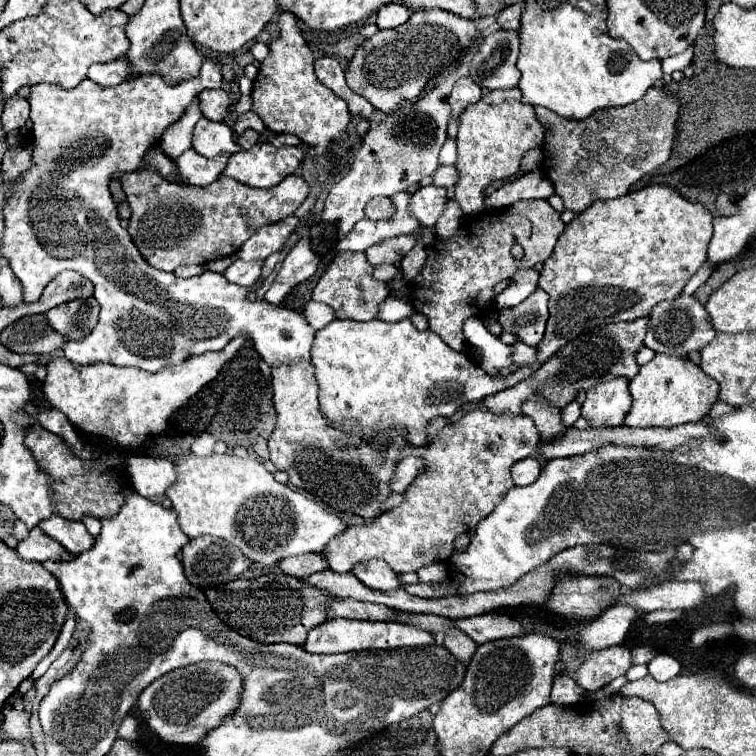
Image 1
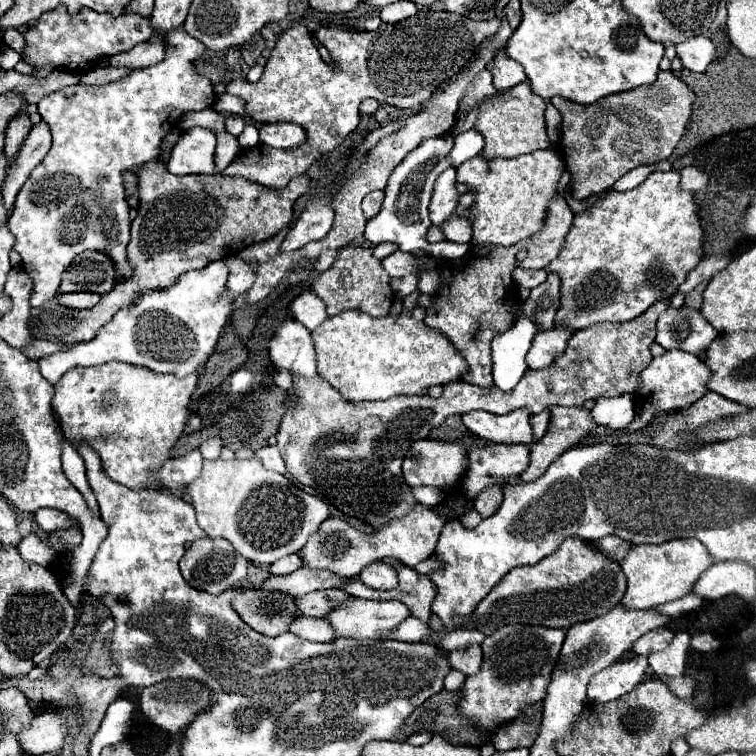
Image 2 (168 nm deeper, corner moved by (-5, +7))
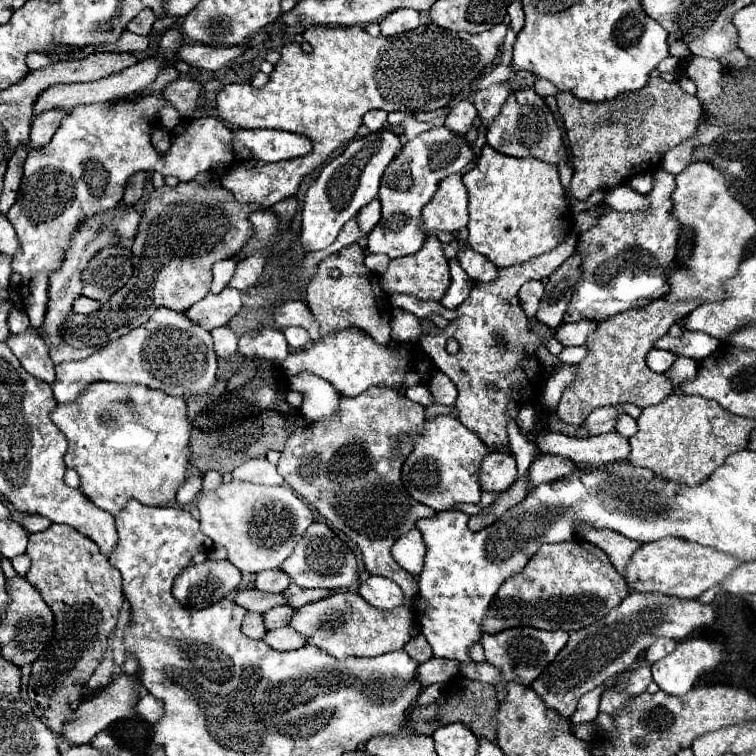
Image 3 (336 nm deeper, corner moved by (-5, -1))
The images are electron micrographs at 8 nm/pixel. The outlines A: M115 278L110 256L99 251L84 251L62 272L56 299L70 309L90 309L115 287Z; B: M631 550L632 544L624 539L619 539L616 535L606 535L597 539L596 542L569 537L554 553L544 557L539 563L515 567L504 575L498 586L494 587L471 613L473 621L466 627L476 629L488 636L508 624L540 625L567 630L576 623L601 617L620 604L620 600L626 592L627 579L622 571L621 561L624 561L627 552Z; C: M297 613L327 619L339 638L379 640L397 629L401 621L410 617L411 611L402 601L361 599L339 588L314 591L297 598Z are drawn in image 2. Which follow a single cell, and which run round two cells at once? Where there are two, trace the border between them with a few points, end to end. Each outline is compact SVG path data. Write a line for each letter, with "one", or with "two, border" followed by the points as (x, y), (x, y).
A: two, border (58, 294), (70, 291), (91, 291), (101, 296)
B: two, border (593, 542), (593, 545), (608, 558), (620, 564)
C: two, border (352, 597), (348, 597), (341, 604), (331, 609), (325, 617)

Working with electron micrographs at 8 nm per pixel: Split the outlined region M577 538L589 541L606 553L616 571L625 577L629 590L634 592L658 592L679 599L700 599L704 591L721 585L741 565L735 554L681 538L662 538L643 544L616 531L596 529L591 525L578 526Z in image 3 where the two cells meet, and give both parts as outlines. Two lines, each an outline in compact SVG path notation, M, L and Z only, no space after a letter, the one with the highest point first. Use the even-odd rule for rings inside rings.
M591 525L577 527L577 538L599 547L610 558L610 562L622 577L626 575L629 559L643 543L628 539L625 535L610 529L596 529Z
M669 537L641 545L627 563L625 581L629 590L634 592L658 592L679 599L700 599L704 591L721 585L739 565L740 559L735 554Z

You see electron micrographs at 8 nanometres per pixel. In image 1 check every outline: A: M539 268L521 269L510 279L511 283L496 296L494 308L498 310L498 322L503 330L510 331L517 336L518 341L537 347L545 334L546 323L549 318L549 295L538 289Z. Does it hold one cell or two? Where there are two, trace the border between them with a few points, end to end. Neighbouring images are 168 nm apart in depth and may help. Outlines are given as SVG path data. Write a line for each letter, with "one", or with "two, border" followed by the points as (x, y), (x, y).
A: two, border (538, 289), (535, 289), (516, 305), (498, 310)

